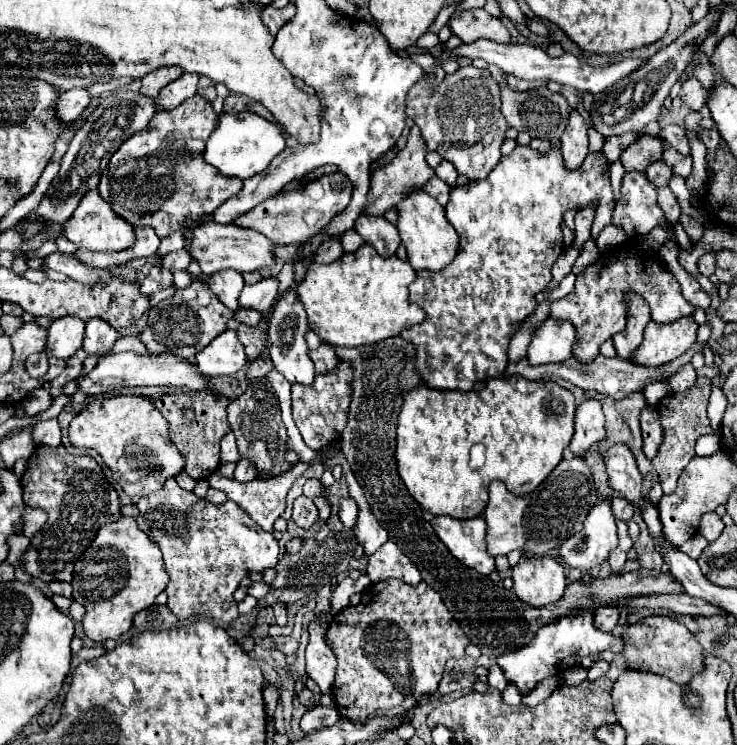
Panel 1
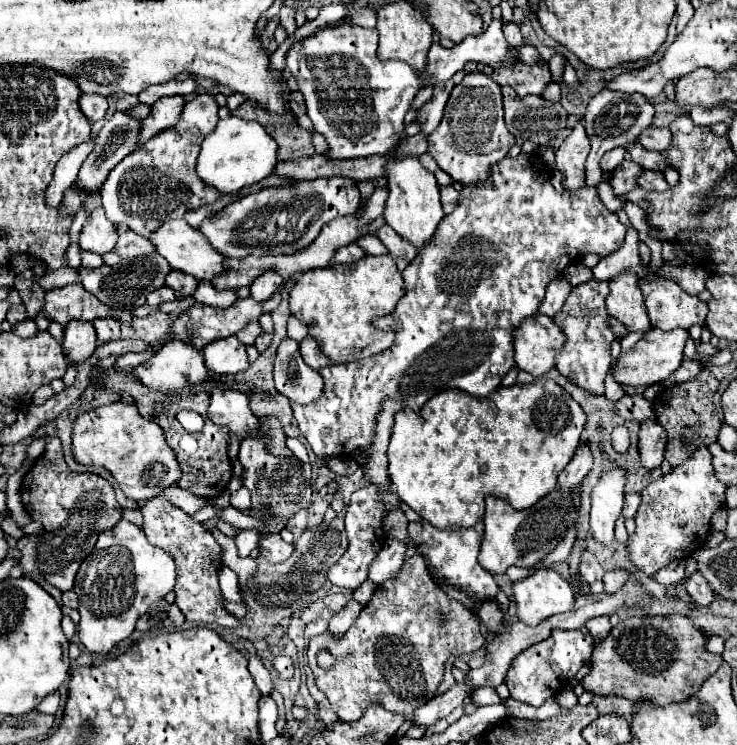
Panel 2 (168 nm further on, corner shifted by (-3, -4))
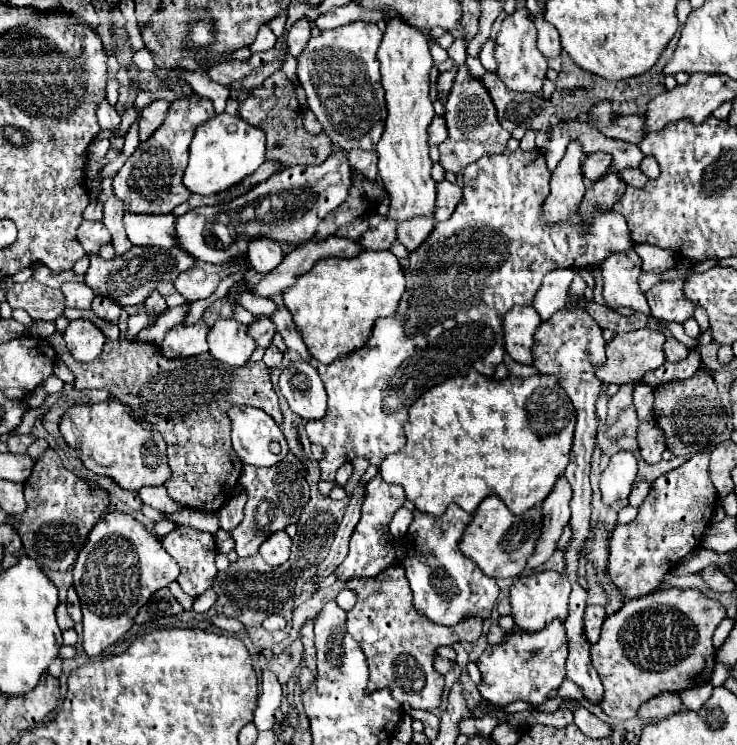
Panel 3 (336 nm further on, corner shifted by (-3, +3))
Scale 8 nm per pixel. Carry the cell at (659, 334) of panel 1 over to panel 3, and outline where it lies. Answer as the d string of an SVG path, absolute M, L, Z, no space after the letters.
M636 330L636 332L628 332L628 334L616 334L606 346L606 364L602 368L598 368L596 376L606 382L606 384L626 384L626 382L634 382L634 380L642 380L644 374L660 368L666 362L666 354L664 354L664 342L666 336L658 330Z

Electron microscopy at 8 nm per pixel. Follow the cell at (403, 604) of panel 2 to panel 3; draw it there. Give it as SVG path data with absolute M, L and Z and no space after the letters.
M392 564L368 580L350 580L346 586L358 594L356 606L348 612L348 632L358 640L370 668L366 692L390 688L394 700L402 706L436 710L444 688L444 678L434 668L436 650L444 644L476 642L482 634L482 618L468 616L456 626L438 626L426 620L412 606L412 592L402 564Z

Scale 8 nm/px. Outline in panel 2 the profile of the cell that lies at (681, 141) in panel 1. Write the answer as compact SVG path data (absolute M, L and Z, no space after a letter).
M648 127L646 131L642 131L642 135L638 137L638 143L646 149L646 151L666 151L666 147L670 147L670 131L668 129L658 129L658 127Z

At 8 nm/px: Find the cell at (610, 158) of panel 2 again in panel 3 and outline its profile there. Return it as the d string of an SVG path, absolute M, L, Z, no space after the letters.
M592 152L586 156L586 160L582 164L582 172L588 180L596 182L598 178L602 178L606 174L610 164L612 164L612 156L608 152Z

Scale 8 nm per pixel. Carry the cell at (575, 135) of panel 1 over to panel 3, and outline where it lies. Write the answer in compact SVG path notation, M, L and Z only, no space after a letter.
M572 140L566 148L564 158L552 172L550 196L546 198L544 204L544 220L548 224L566 220L566 216L570 216L574 208L578 208L586 192L584 174L582 174L584 158L586 154L582 152L582 144L578 144L578 140Z

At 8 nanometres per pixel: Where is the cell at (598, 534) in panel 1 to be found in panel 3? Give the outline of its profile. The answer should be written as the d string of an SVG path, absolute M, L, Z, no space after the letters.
M618 452L610 458L610 464L600 476L602 504L610 506L616 500L624 500L630 494L630 488L636 478L636 458L632 452Z

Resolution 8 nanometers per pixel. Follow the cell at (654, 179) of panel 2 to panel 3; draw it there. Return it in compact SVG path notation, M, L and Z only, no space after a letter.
M626 168L626 170L620 172L620 176L622 176L622 180L624 180L626 184L630 184L630 186L634 186L634 188L642 188L642 186L646 186L646 182L648 182L648 176L646 176L640 168Z

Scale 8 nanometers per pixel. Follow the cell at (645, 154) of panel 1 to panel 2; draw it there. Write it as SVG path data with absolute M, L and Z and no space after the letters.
M624 159L622 165L618 169L612 171L612 179L610 179L610 185L614 189L616 195L626 195L628 191L632 191L636 187L636 179L638 175L642 173L644 169L638 167L632 159Z

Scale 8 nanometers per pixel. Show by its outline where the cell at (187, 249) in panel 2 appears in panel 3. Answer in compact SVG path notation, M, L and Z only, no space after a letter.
M126 212L124 228L134 246L156 246L156 248L164 248L164 250L178 246L174 214L134 216L134 214Z

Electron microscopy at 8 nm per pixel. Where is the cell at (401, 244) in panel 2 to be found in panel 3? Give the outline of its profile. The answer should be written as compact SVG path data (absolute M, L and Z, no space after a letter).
M406 220L406 224L398 224L398 228L396 228L398 242L402 242L408 252L414 252L414 248L418 248L418 244L422 244L422 240L426 240L426 236L434 228L434 224L436 224L436 220Z

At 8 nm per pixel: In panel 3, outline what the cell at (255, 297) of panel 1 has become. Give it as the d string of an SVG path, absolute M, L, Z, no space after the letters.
M252 240L248 244L250 266L260 274L274 270L282 262L282 258L284 258L282 246L274 244L274 240Z

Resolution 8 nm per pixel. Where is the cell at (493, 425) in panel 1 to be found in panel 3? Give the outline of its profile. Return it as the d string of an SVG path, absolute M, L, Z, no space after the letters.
M468 372L464 378L450 378L424 392L412 404L408 414L408 444L404 450L390 454L382 462L380 474L386 482L400 484L406 498L412 500L420 512L432 516L442 516L452 502L472 514L488 494L500 496L514 514L522 514L524 510L544 502L554 480L568 464L576 426L574 406L558 386L558 378L544 374L494 380L478 376L478 372Z

